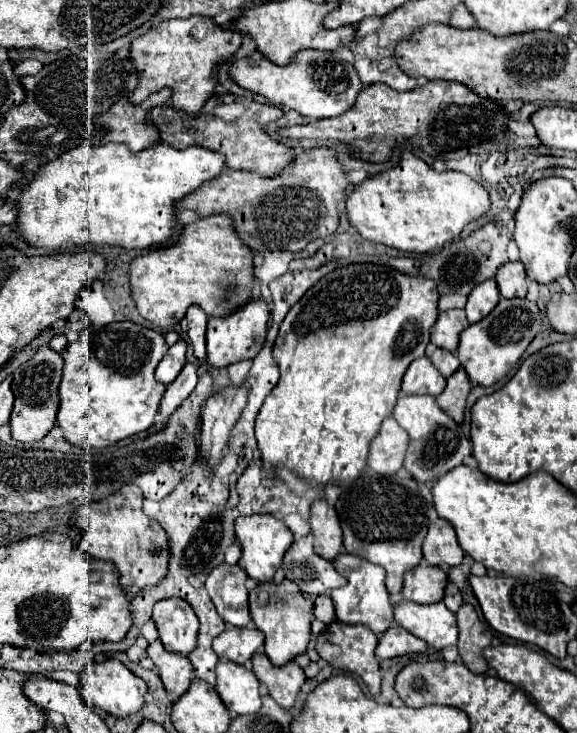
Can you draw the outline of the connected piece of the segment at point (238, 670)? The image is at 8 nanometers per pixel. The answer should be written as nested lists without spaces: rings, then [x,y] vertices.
[[[220,661],[216,665],[216,691],[230,713],[246,715],[262,707],[256,675],[238,663]]]

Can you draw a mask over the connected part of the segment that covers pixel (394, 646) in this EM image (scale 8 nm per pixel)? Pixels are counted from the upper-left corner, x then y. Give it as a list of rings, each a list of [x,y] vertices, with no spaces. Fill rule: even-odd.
[[[394,625],[382,633],[378,647],[376,647],[376,657],[378,659],[392,659],[398,655],[420,653],[420,651],[426,651],[426,643],[422,639],[414,637],[412,633],[408,633],[406,629]]]

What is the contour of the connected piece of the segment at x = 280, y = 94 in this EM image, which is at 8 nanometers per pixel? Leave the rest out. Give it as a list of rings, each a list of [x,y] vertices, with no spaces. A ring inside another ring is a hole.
[[[302,49],[292,57],[288,65],[282,65],[282,67],[268,63],[268,59],[264,57],[258,57],[258,59],[244,57],[234,61],[228,67],[228,73],[230,73],[230,79],[242,89],[262,95],[274,105],[286,105],[288,109],[298,111],[308,121],[342,115],[342,111],[348,111],[354,105],[358,91],[362,91],[362,83],[354,67],[348,61],[340,59],[340,55],[336,55],[334,51]]]

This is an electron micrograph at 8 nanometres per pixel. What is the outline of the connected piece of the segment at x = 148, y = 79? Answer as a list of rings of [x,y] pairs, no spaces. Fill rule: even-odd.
[[[188,17],[188,19],[170,19],[152,25],[144,35],[136,37],[130,43],[130,61],[136,67],[140,77],[138,87],[130,91],[130,103],[144,101],[150,93],[156,93],[164,87],[172,89],[172,107],[196,115],[206,99],[212,97],[216,87],[214,67],[232,55],[242,45],[242,35],[232,33],[216,25],[208,17]]]

